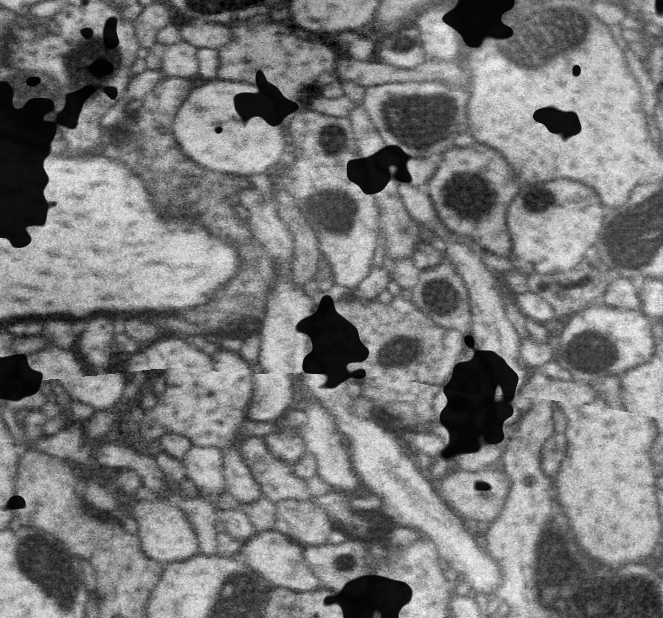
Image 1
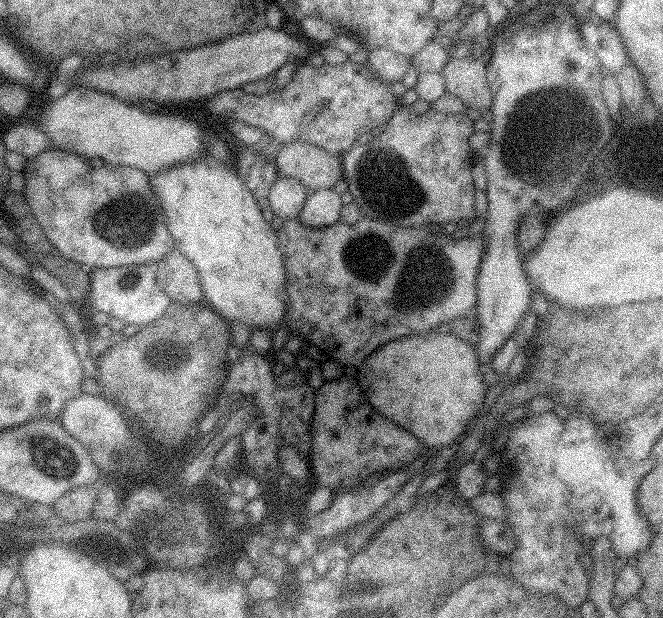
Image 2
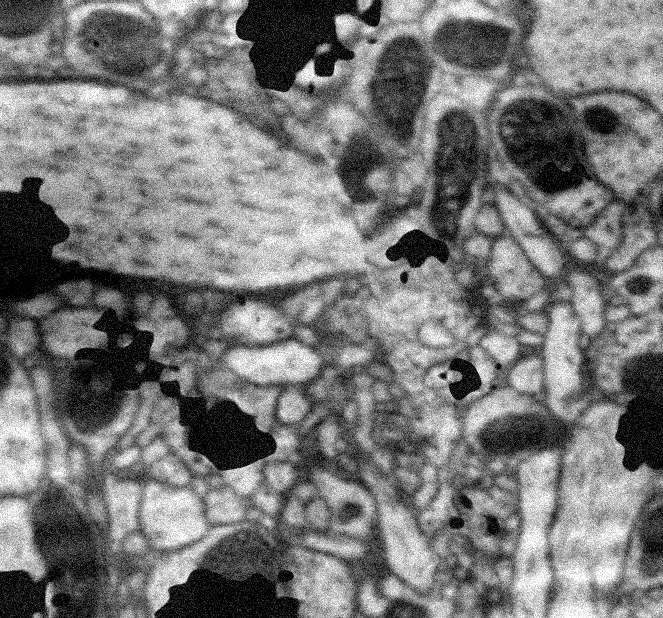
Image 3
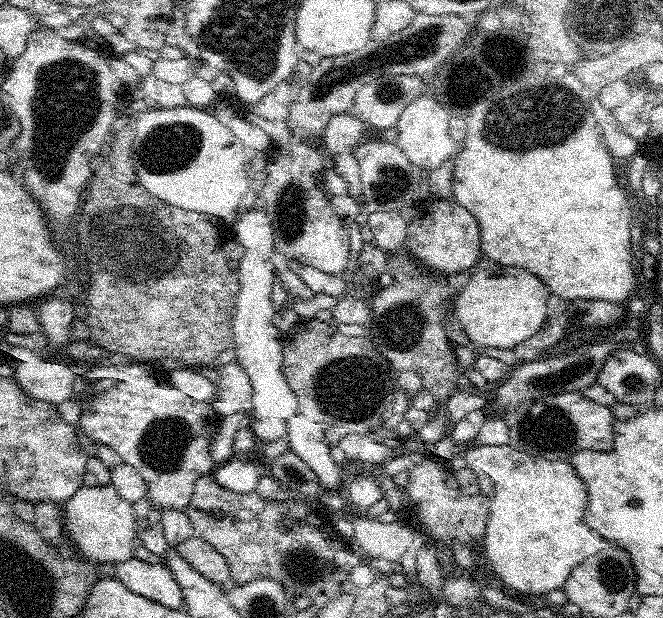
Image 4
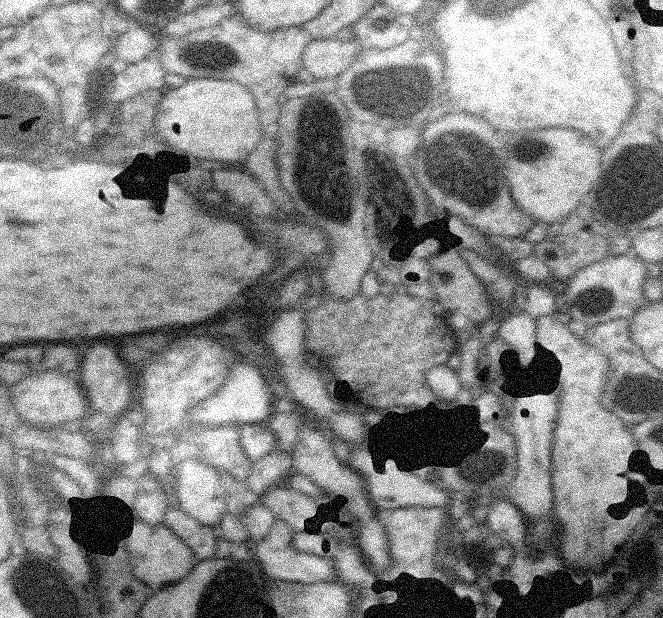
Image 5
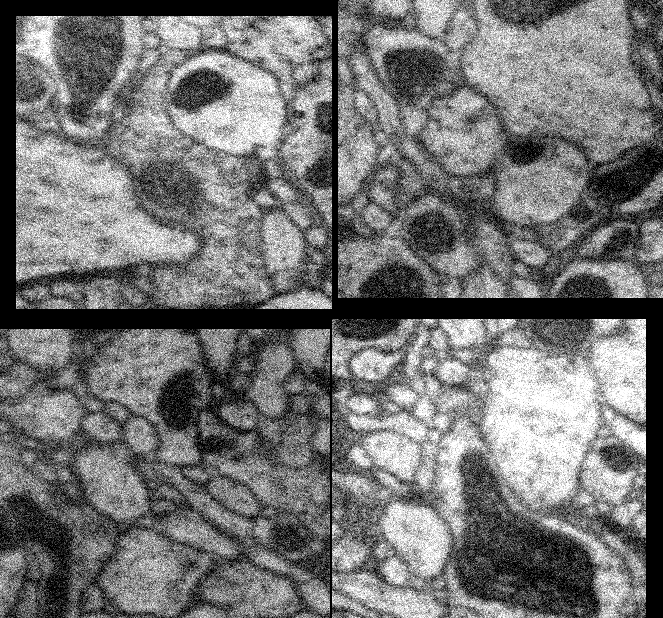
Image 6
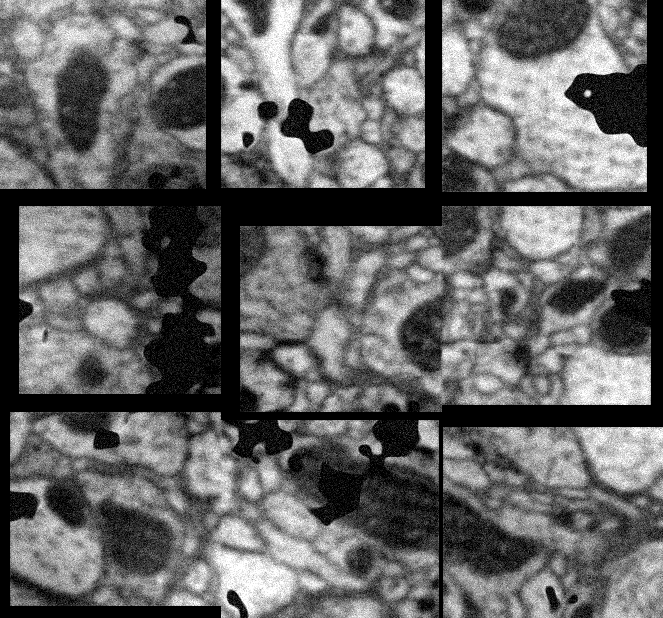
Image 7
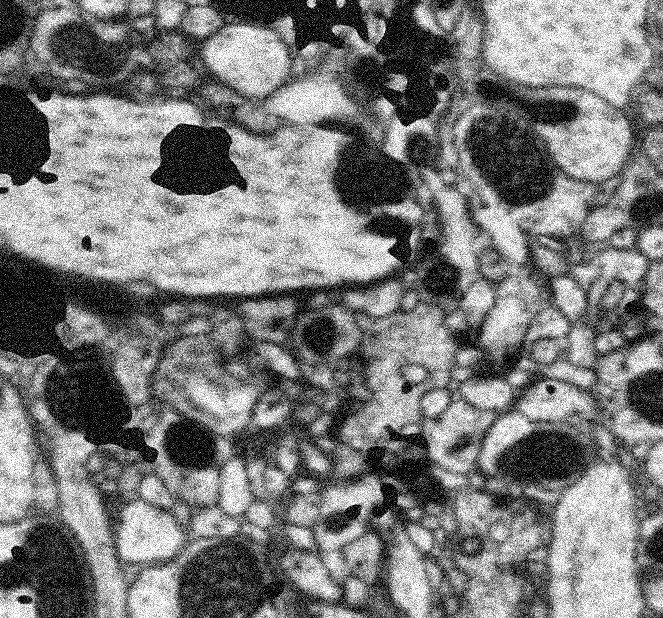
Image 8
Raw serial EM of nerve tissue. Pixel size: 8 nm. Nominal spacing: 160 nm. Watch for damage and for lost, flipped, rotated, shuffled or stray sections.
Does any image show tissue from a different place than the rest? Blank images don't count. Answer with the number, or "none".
2

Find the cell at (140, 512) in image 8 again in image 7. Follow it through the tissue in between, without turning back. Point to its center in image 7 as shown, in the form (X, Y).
(218, 466)

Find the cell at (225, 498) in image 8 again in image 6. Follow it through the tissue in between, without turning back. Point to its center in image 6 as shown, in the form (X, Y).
(138, 434)

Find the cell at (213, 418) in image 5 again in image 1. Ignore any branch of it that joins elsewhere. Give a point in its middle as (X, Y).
(273, 387)

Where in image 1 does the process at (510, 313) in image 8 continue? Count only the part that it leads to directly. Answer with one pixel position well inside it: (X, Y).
(442, 294)

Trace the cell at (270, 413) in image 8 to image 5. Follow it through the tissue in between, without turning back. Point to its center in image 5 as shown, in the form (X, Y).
(258, 442)

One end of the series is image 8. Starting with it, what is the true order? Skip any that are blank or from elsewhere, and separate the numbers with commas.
8, 3, 5, 1, 6, 4, 7

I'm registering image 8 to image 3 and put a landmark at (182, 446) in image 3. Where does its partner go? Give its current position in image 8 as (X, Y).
(171, 447)

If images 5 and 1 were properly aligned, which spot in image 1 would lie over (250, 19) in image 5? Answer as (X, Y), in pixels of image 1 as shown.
(276, 29)

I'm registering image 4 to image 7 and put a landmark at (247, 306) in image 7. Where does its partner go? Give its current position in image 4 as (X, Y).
(165, 321)

